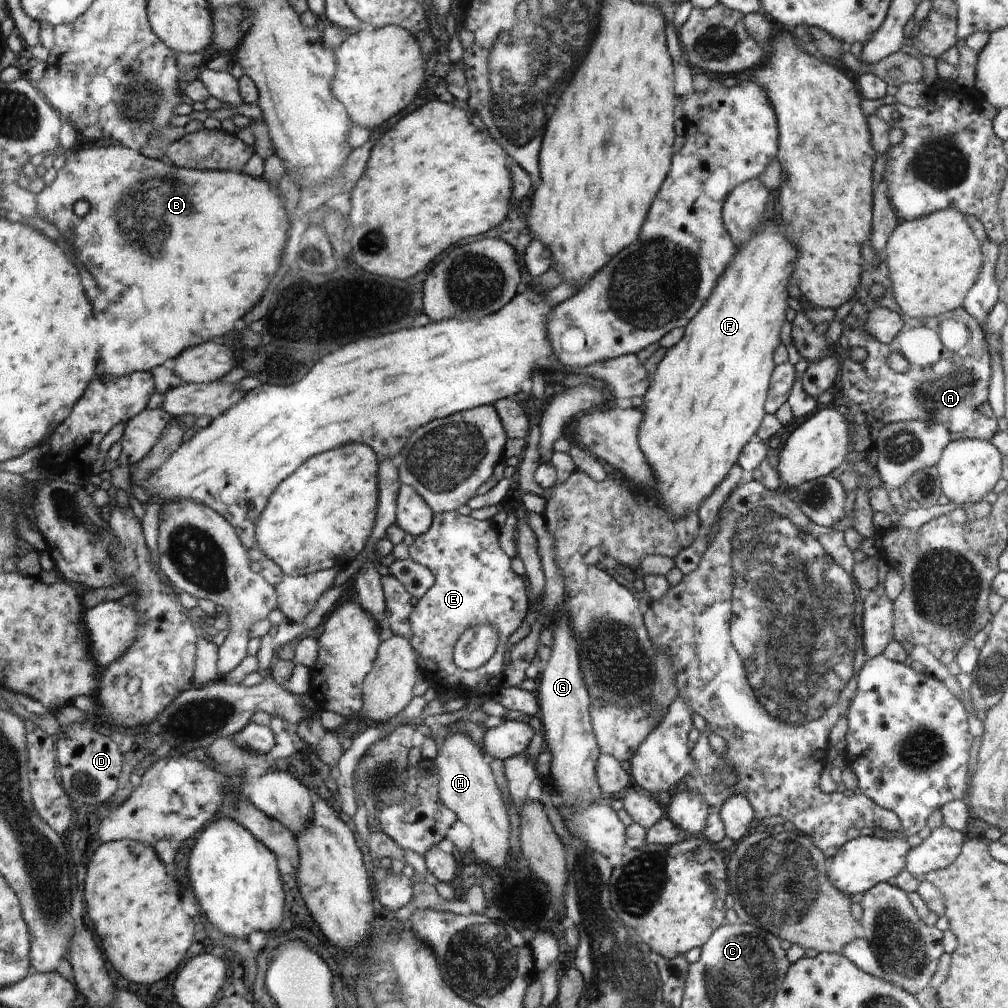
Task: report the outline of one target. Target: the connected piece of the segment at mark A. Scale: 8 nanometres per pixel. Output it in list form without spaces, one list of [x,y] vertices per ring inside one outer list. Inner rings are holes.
[[[882,261],[882,264],[879,263],[877,266],[869,267],[864,274],[868,274],[872,279],[872,283],[880,283],[885,286],[884,296],[877,303],[900,314],[903,320],[903,329],[890,344],[885,345],[860,326],[850,330],[850,326],[844,324],[844,332],[833,345],[832,352],[836,352],[841,359],[837,387],[846,402],[845,406],[849,410],[848,416],[852,420],[853,450],[864,452],[874,449],[875,440],[881,428],[892,423],[912,421],[914,419],[925,423],[936,420],[938,423],[943,424],[951,432],[952,441],[980,439],[991,442],[992,437],[998,432],[998,426],[996,426],[994,412],[988,404],[988,382],[990,382],[992,372],[990,372],[990,358],[988,358],[988,348],[986,348],[983,328],[976,324],[976,319],[974,320],[972,315],[968,316],[966,314],[967,309],[962,310],[962,307],[960,307],[960,314],[966,316],[966,326],[970,331],[970,338],[958,352],[946,351],[938,336],[939,324],[943,320],[942,316],[918,319],[900,312],[900,307],[893,297],[892,283],[889,270],[886,268],[886,262]],[[856,346],[866,348],[868,354],[864,362],[851,360],[850,351]],[[892,352],[901,353],[909,361],[911,367],[907,372],[898,373],[890,368],[887,359]]]

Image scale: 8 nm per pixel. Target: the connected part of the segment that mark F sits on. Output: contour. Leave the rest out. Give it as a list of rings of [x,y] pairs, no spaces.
[[[764,221],[764,224],[759,224],[755,235],[736,248],[736,260],[731,260],[732,264],[727,264],[726,274],[720,277],[720,284],[717,284],[716,292],[712,292],[712,300],[708,300],[708,304],[704,304],[704,312],[700,312],[700,316],[696,316],[696,320],[692,320],[692,324],[688,324],[688,328],[683,328],[684,334],[678,344],[667,350],[667,355],[662,357],[657,371],[649,382],[648,392],[643,396],[643,419],[639,428],[638,442],[643,455],[647,456],[647,461],[652,467],[652,473],[657,478],[656,491],[659,492],[660,498],[653,500],[658,501],[660,506],[676,516],[685,515],[694,509],[697,510],[700,502],[714,492],[714,489],[726,478],[728,470],[732,468],[736,458],[742,454],[743,448],[749,443],[748,440],[751,440],[752,436],[756,434],[756,430],[760,428],[760,422],[767,413],[764,400],[767,400],[767,396],[770,394],[770,382],[772,370],[774,370],[773,354],[775,348],[780,344],[780,328],[786,320],[786,310],[788,310],[786,286],[788,286],[790,278],[793,278],[799,252],[796,250],[797,246],[786,240],[785,228],[772,221]]]

